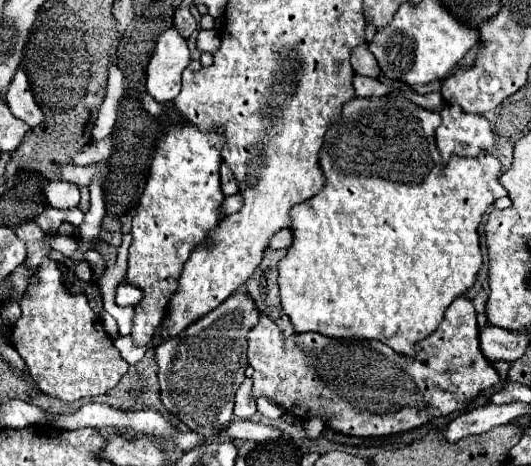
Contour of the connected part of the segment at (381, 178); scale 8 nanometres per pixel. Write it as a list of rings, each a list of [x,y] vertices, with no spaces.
[[[384,95],[384,97],[354,97],[354,99],[350,99],[350,101],[346,101],[344,105],[342,105],[342,115],[340,115],[340,119],[338,121],[334,121],[332,125],[330,125],[330,129],[326,131],[326,135],[324,135],[324,145],[322,145],[322,151],[320,151],[320,167],[322,167],[322,173],[324,173],[324,177],[326,177],[326,185],[324,185],[324,189],[316,195],[316,197],[312,197],[312,199],[308,199],[308,201],[304,201],[304,203],[300,203],[300,205],[296,205],[294,209],[292,209],[292,223],[290,223],[290,231],[292,231],[292,245],[288,247],[288,253],[286,253],[286,257],[282,257],[280,259],[280,263],[278,263],[278,287],[280,287],[280,297],[282,297],[282,309],[284,309],[284,313],[292,319],[292,325],[294,325],[294,329],[298,331],[298,333],[302,333],[302,331],[318,331],[318,333],[322,333],[322,335],[328,335],[328,337],[348,337],[348,339],[378,339],[378,341],[382,341],[382,343],[386,343],[386,345],[390,345],[394,351],[398,351],[398,353],[402,353],[402,355],[414,355],[414,345],[420,341],[420,339],[424,339],[424,337],[428,337],[430,333],[434,333],[434,329],[440,325],[440,321],[442,321],[442,317],[444,317],[444,311],[446,311],[446,307],[452,303],[452,299],[456,299],[458,295],[464,295],[466,291],[468,291],[468,287],[472,287],[472,283],[474,283],[474,279],[476,279],[476,273],[480,271],[480,267],[482,267],[482,253],[480,253],[480,239],[478,239],[478,225],[480,225],[480,221],[482,221],[482,215],[486,213],[486,209],[498,199],[498,197],[506,197],[508,195],[508,191],[500,185],[500,181],[498,181],[498,177],[500,177],[500,161],[494,157],[494,155],[476,155],[476,157],[458,157],[458,155],[452,155],[450,157],[450,161],[446,163],[446,167],[444,167],[444,163],[442,163],[442,157],[440,157],[440,151],[438,151],[438,147],[436,147],[436,129],[438,129],[438,123],[440,123],[440,113],[438,111],[428,111],[428,109],[424,109],[424,107],[418,107],[416,103],[412,103],[410,99],[406,99],[406,97],[402,97],[402,95]]]

